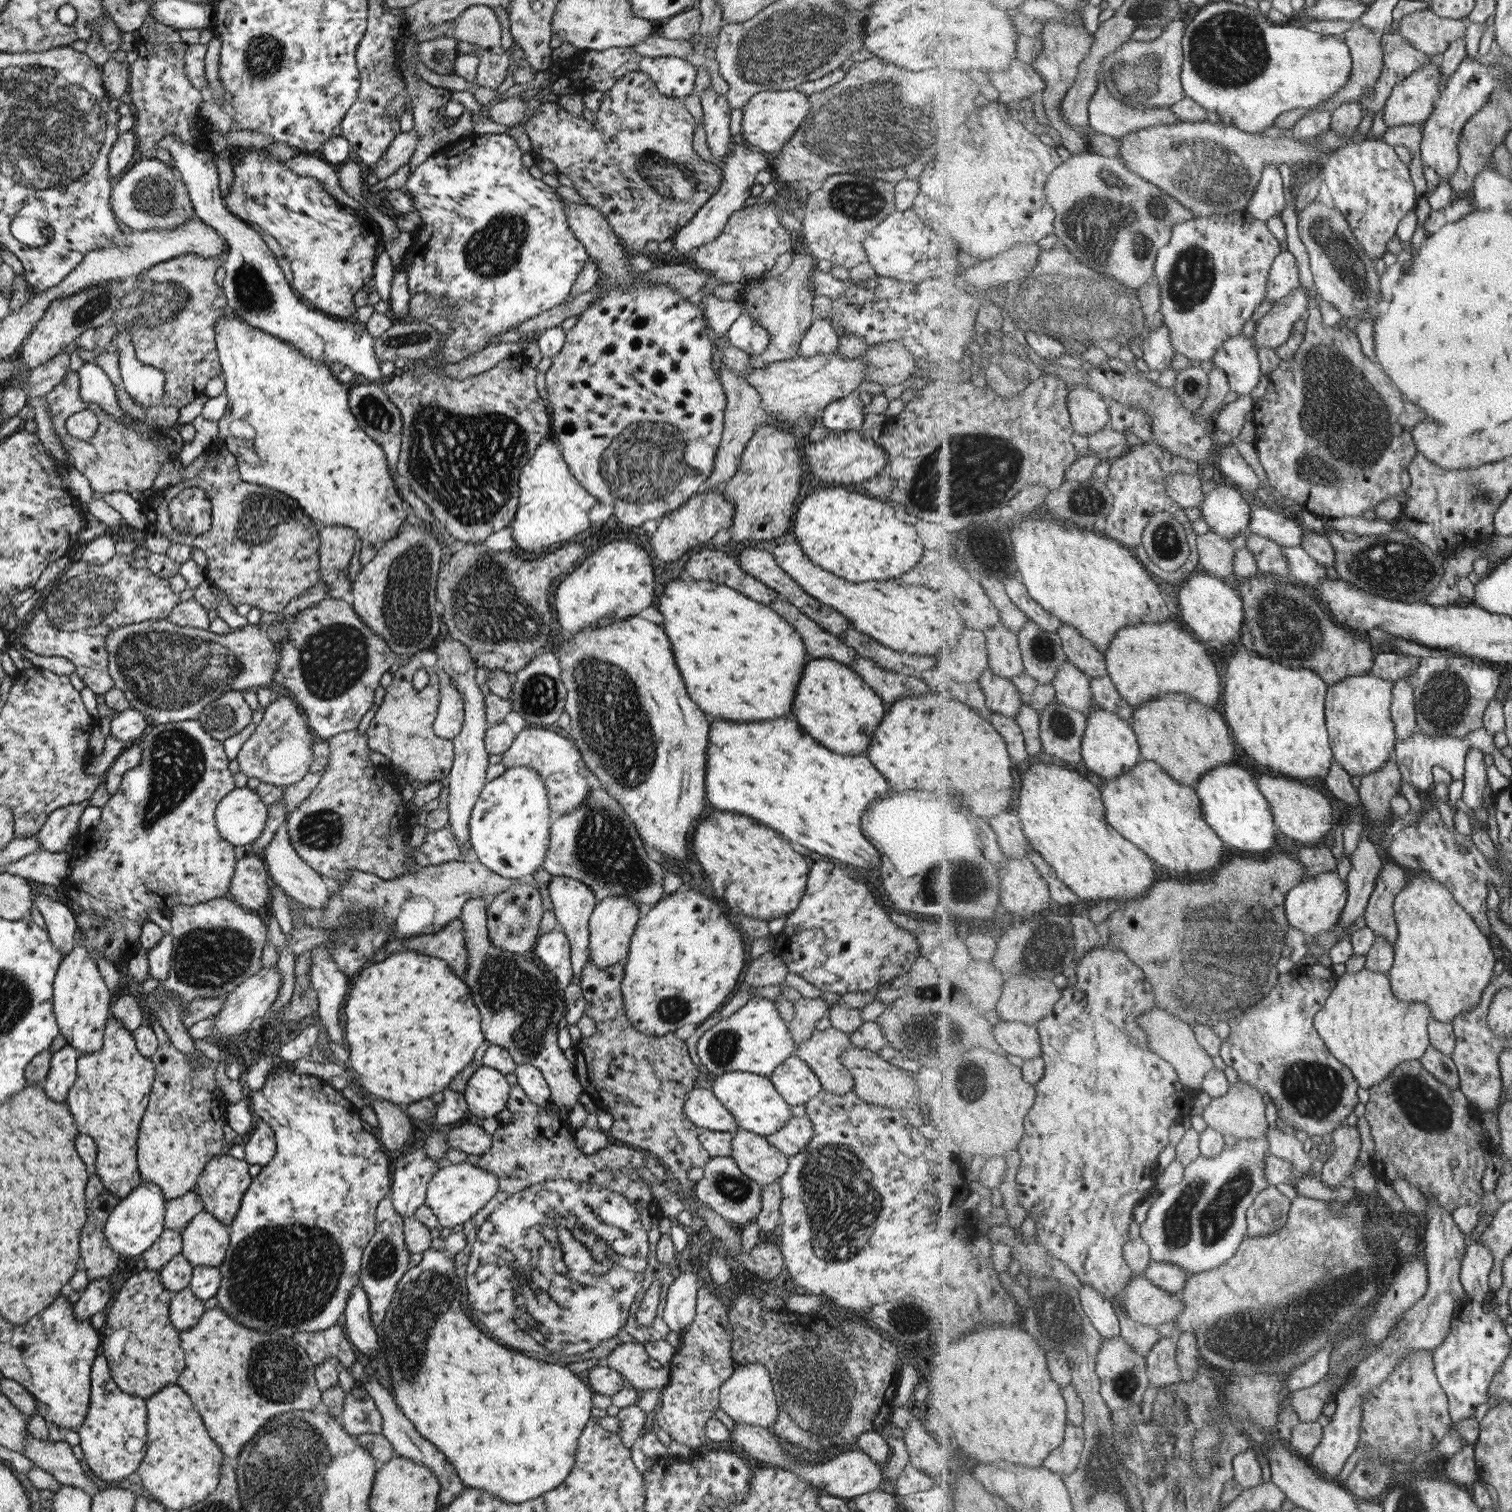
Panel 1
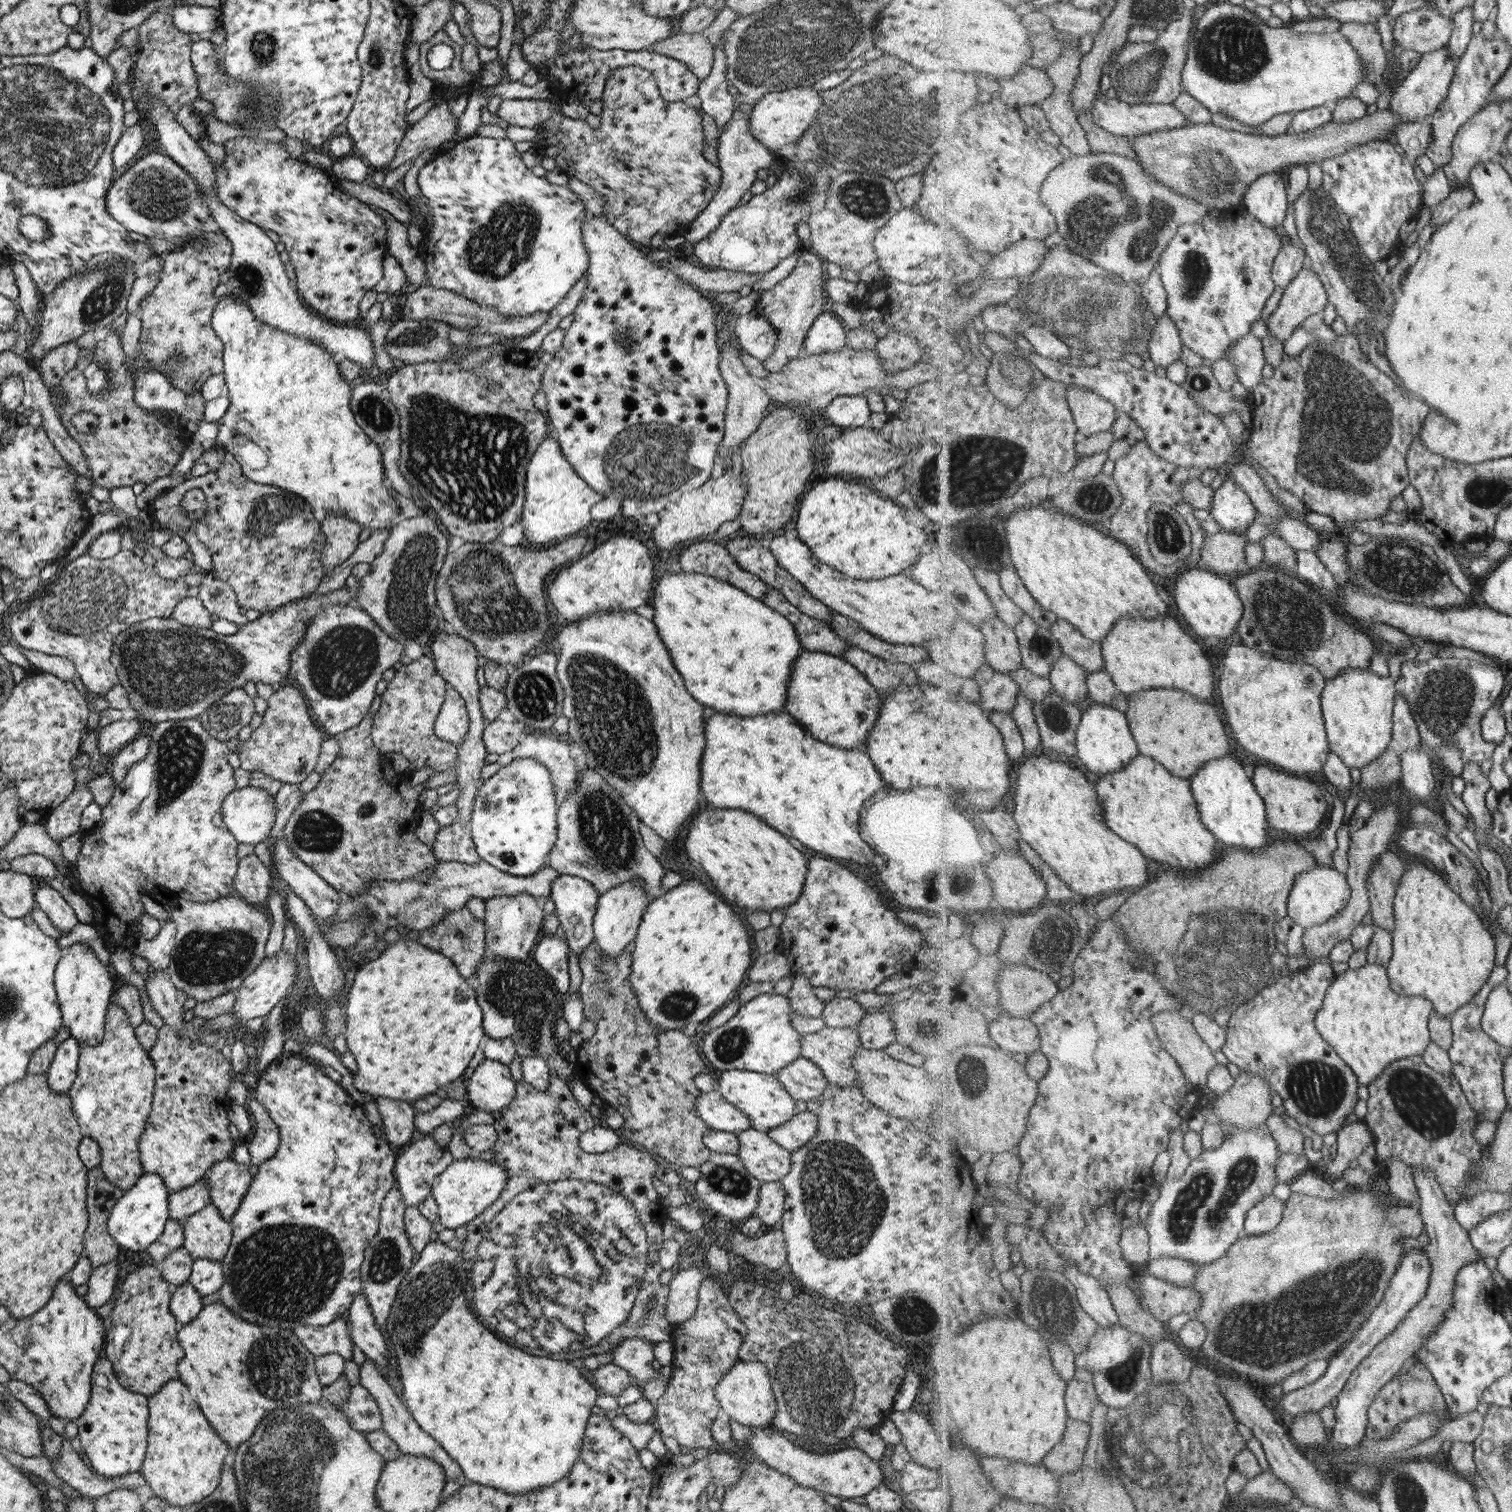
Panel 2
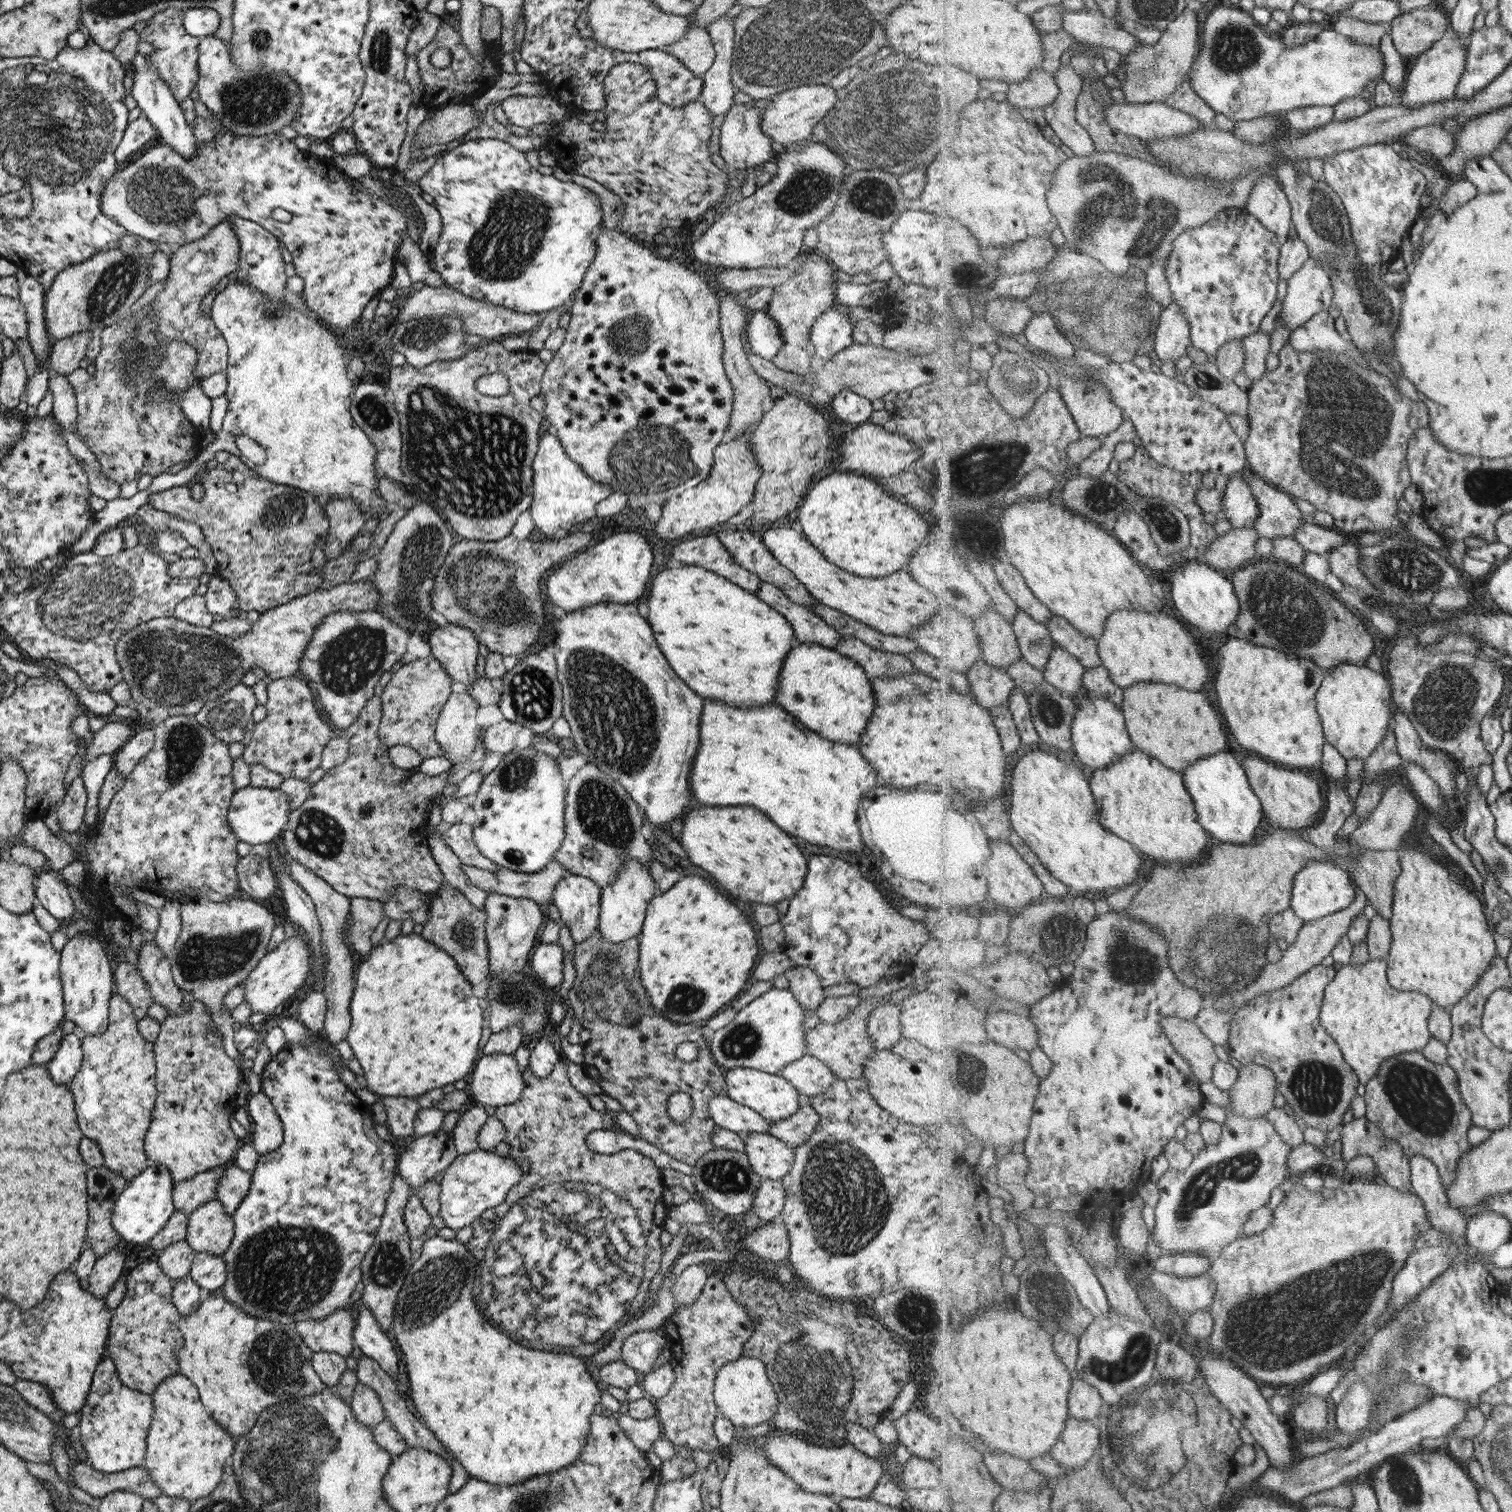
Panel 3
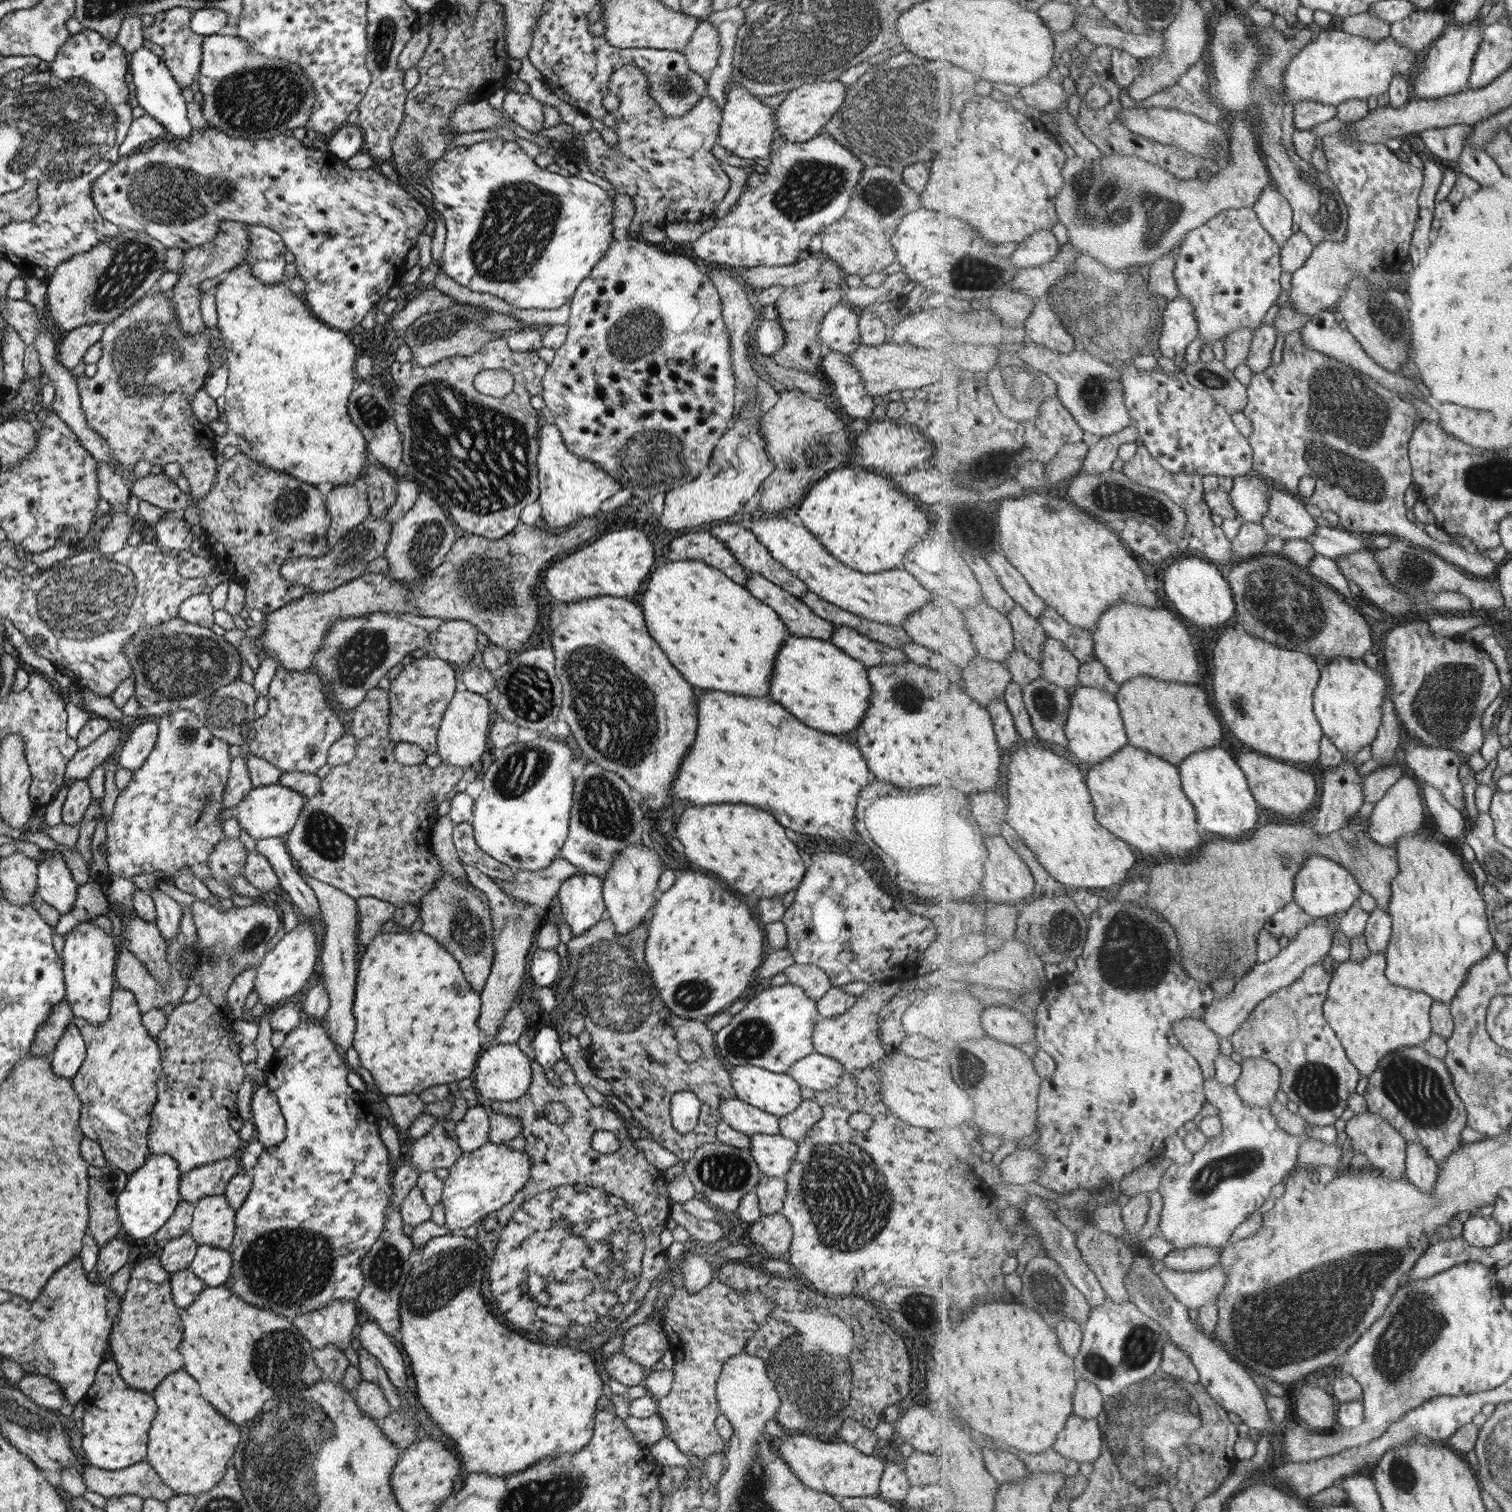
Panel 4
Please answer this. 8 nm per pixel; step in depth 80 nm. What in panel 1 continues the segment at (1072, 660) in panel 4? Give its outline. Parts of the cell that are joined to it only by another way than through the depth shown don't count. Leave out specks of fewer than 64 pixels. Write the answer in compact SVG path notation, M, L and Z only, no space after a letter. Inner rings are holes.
M1067 660L1052 682L1056 688L1056 698L1068 707L1089 714L1094 700L1090 685L1092 680Z

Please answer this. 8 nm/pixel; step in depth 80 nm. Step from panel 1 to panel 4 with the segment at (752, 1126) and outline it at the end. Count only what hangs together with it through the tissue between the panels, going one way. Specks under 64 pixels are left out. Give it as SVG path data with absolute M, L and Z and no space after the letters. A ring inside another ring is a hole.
M751 1065L728 1067L728 1069L731 1088L736 1098L763 1112L767 1112L768 1115L777 1118L785 1116L793 1112L802 1101L799 1086L795 1084L795 1080L791 1080L791 1076L787 1076L785 1073L767 1072L763 1068Z

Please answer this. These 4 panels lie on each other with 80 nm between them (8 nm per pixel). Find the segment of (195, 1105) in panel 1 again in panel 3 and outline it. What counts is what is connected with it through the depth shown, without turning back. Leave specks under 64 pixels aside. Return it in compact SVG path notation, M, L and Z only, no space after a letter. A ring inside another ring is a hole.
M193 998L179 1012L161 1022L159 1033L152 1043L157 1094L142 1148L149 1164L155 1163L167 1168L173 1184L232 1161L239 1149L238 1138L229 1129L229 1117L233 1108L237 1107L235 1095L237 1085L243 1081L243 1071L234 1059L224 1053L222 1038L207 1032L207 1027L211 1025L209 1010L200 1000Z

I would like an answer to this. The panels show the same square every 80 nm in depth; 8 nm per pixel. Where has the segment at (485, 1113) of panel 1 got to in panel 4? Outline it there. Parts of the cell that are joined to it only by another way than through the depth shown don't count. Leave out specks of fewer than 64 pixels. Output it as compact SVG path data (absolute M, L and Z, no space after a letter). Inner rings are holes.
M497 1044L487 1050L482 1050L476 1060L476 1066L471 1075L473 1088L481 1103L489 1101L509 1102L523 1095L531 1081L533 1059L527 1058L517 1044Z

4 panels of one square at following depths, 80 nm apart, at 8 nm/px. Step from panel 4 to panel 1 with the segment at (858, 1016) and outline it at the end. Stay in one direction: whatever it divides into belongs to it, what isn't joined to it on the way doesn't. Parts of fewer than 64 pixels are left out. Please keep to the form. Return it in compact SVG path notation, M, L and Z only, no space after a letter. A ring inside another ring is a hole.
M827 1028L822 1032L813 1032L807 1040L801 1040L794 1055L805 1061L819 1080L821 1090L840 1095L852 1091L852 1078L837 1059L837 1055L849 1047L848 1034Z

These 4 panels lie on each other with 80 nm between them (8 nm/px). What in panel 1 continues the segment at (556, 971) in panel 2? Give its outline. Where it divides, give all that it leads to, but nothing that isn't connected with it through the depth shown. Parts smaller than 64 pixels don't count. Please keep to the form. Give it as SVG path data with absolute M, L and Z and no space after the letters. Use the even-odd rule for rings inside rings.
M559 928L539 934L533 945L535 958L555 976L557 986L564 990L570 983L572 968L570 965L570 948L567 937Z

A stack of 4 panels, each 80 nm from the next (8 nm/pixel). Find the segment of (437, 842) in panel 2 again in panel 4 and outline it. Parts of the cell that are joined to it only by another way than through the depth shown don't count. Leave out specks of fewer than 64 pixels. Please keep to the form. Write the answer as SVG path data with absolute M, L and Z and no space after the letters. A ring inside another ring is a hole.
M459 823L454 825L452 828L452 843L454 844L458 860L461 863L470 864L473 868L488 876L489 880L494 878L494 880L508 882L508 880L514 878L515 869L492 859L491 856L485 854L477 846L470 824Z

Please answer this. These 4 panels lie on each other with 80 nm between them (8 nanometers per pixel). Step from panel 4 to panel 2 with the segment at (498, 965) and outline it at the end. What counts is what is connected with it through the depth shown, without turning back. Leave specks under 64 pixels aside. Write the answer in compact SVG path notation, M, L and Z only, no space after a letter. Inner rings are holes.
M528 892L513 896L501 895L484 900L484 950L501 960L524 961L531 946L541 935L540 928L545 917L540 899Z

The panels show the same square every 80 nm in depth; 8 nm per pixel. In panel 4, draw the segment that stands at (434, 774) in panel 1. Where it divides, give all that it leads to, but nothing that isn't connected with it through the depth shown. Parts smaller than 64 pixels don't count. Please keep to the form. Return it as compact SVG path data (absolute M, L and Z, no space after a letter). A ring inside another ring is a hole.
M436 656L413 659L388 688L390 706L390 739L397 742L417 744L428 755L436 752L436 736L445 707L455 692L453 668Z

